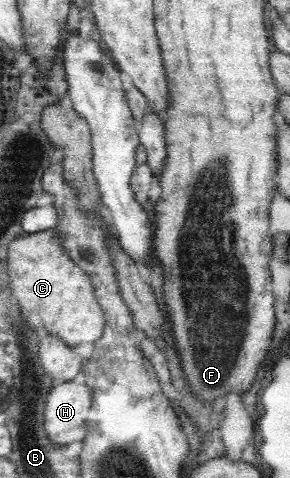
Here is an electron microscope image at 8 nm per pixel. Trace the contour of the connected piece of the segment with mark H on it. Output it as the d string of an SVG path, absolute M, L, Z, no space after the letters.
M72 381L53 386L44 401L43 430L47 439L65 446L81 441L80 431L91 415L90 388Z

